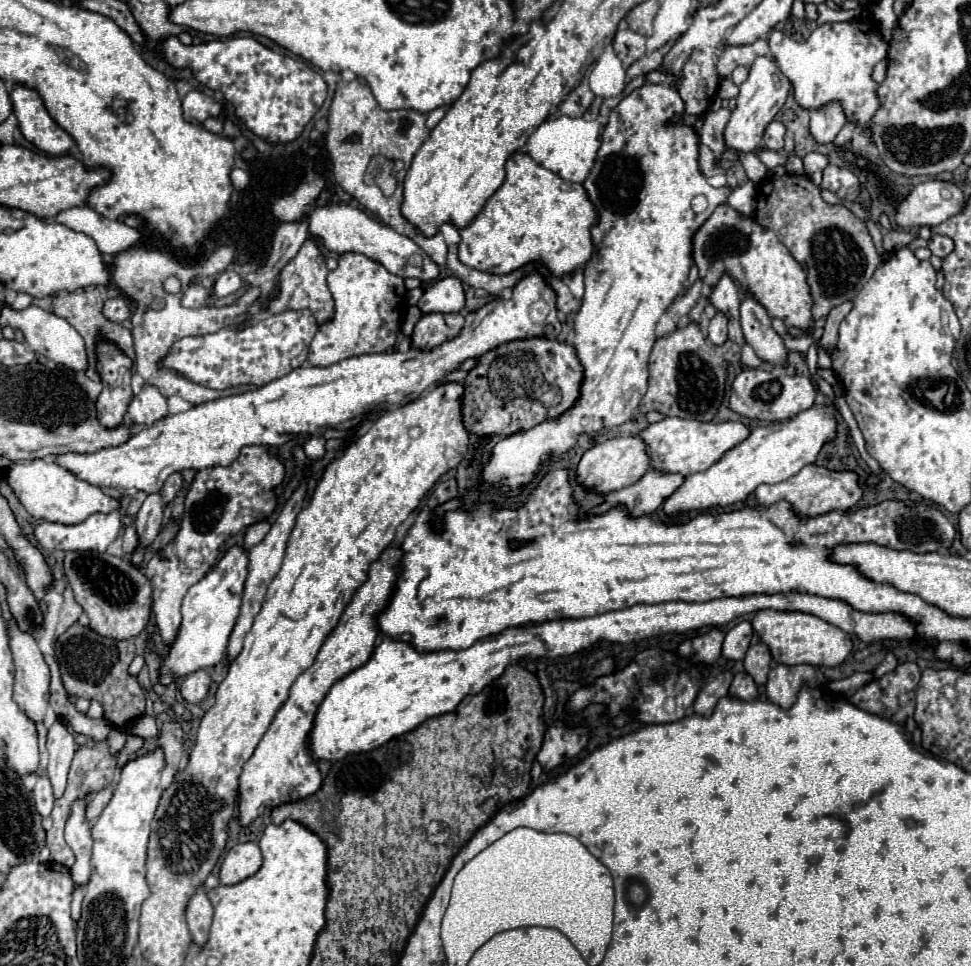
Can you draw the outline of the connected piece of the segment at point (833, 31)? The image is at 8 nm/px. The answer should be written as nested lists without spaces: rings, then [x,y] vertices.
[[[858,21],[824,23],[808,37],[806,43],[796,43],[782,31],[770,31],[768,43],[778,67],[792,81],[798,105],[818,109],[830,101],[838,101],[842,103],[846,117],[862,125],[864,135],[870,137],[868,123],[872,113],[880,107],[876,99],[878,83],[870,75],[874,65],[886,59],[888,53],[888,43],[882,39],[880,31],[876,31],[876,25],[862,21],[860,29]]]

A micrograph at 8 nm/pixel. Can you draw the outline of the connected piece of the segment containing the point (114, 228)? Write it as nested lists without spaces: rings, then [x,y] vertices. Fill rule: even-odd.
[[[90,207],[66,209],[56,217],[56,221],[92,237],[96,241],[96,247],[102,253],[110,253],[110,255],[126,251],[140,241],[138,229],[132,229],[122,221],[110,221]]]

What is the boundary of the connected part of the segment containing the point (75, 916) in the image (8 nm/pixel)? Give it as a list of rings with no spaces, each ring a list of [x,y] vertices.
[[[83,886],[77,887],[73,894],[73,900],[71,903],[71,917],[75,922],[77,922],[81,917],[81,905],[84,898],[83,897],[84,890],[85,889]]]

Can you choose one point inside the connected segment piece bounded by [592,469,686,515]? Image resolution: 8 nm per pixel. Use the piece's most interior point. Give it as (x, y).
(645, 496)

